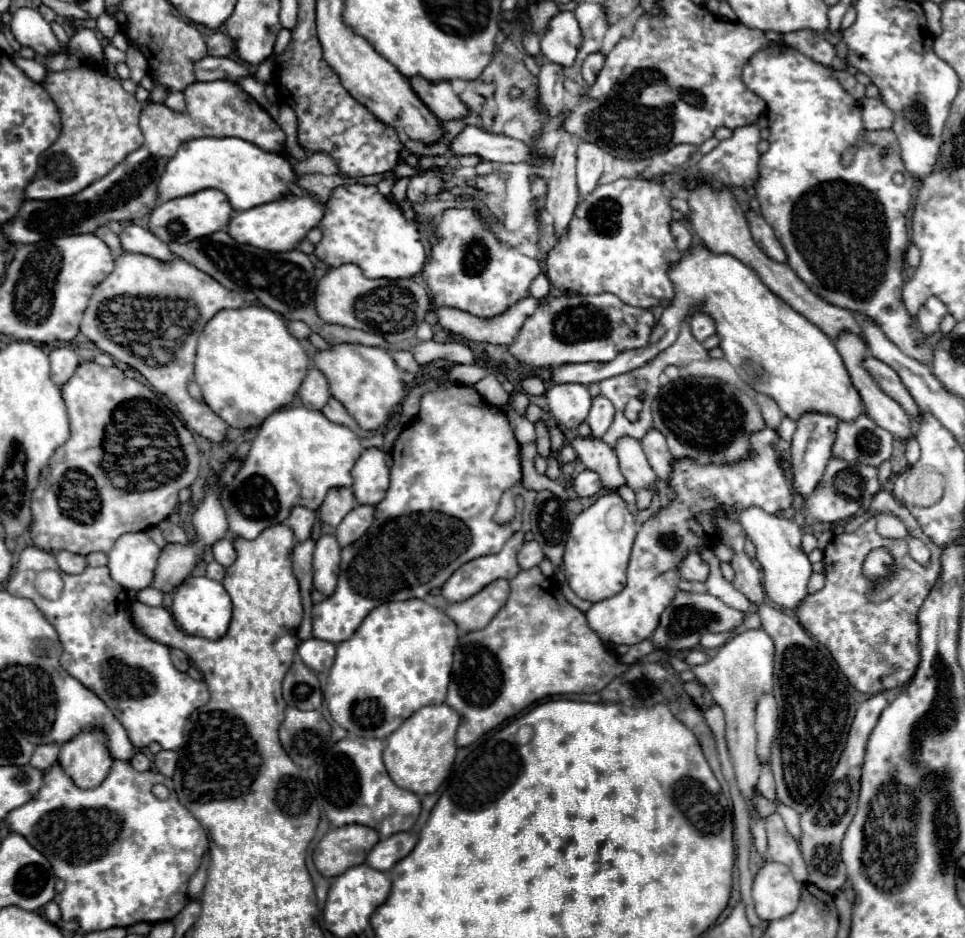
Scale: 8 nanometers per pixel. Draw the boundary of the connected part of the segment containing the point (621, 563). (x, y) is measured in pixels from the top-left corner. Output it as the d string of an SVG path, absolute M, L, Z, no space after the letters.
M616 492L600 496L590 508L574 518L564 548L564 574L568 586L576 592L576 596L580 596L582 600L600 602L624 588L626 568L636 532L638 524L634 522L634 516L628 512L624 500Z

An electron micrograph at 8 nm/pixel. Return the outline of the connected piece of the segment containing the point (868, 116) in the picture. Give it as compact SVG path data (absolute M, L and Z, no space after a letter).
M864 98L862 100L862 120L866 130L880 130L892 126L892 110L884 106L880 98Z

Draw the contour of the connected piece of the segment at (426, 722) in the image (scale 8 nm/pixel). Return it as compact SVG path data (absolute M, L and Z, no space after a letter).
M446 704L424 706L418 712L414 712L408 720L402 722L402 726L396 732L392 732L386 738L384 766L390 778L400 788L420 796L436 792L440 784L446 780L454 764L454 756L458 750L454 736L456 736L458 724L460 724L460 714Z

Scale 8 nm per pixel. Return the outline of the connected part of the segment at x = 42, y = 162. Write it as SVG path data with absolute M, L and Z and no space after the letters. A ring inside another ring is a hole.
M82 64L76 70L48 74L42 86L58 106L62 130L58 140L40 154L38 170L24 190L26 198L56 200L78 194L142 146L144 138L138 126L142 104L108 74Z

